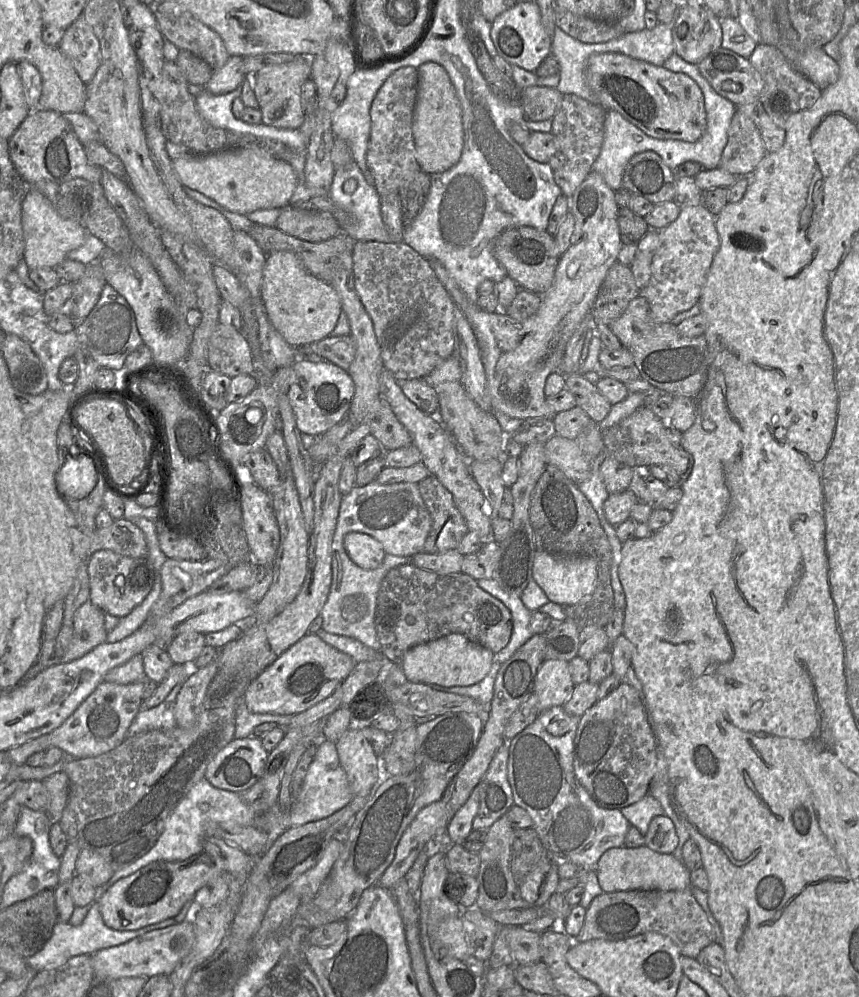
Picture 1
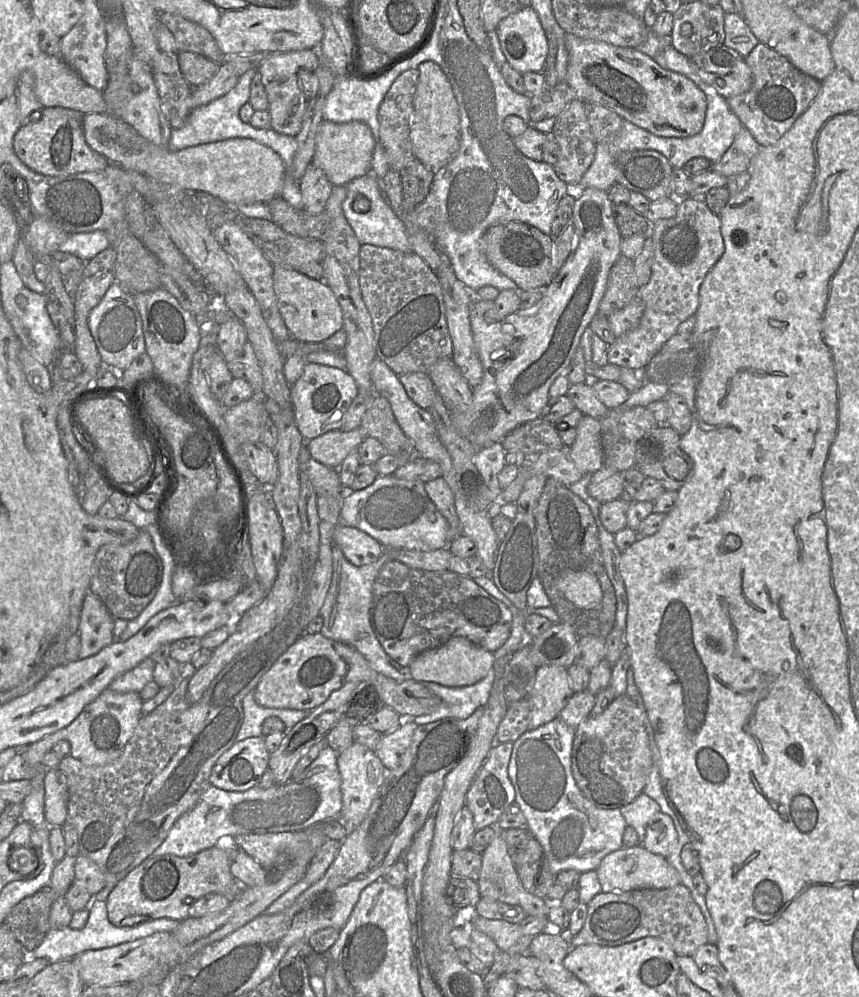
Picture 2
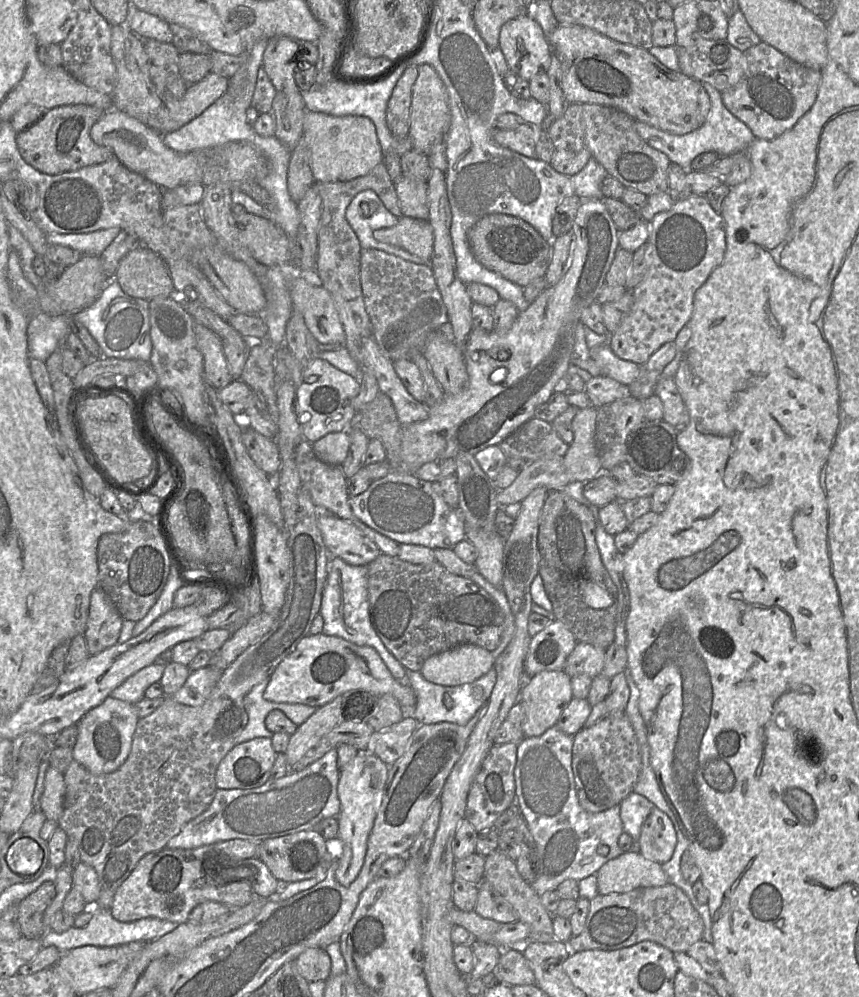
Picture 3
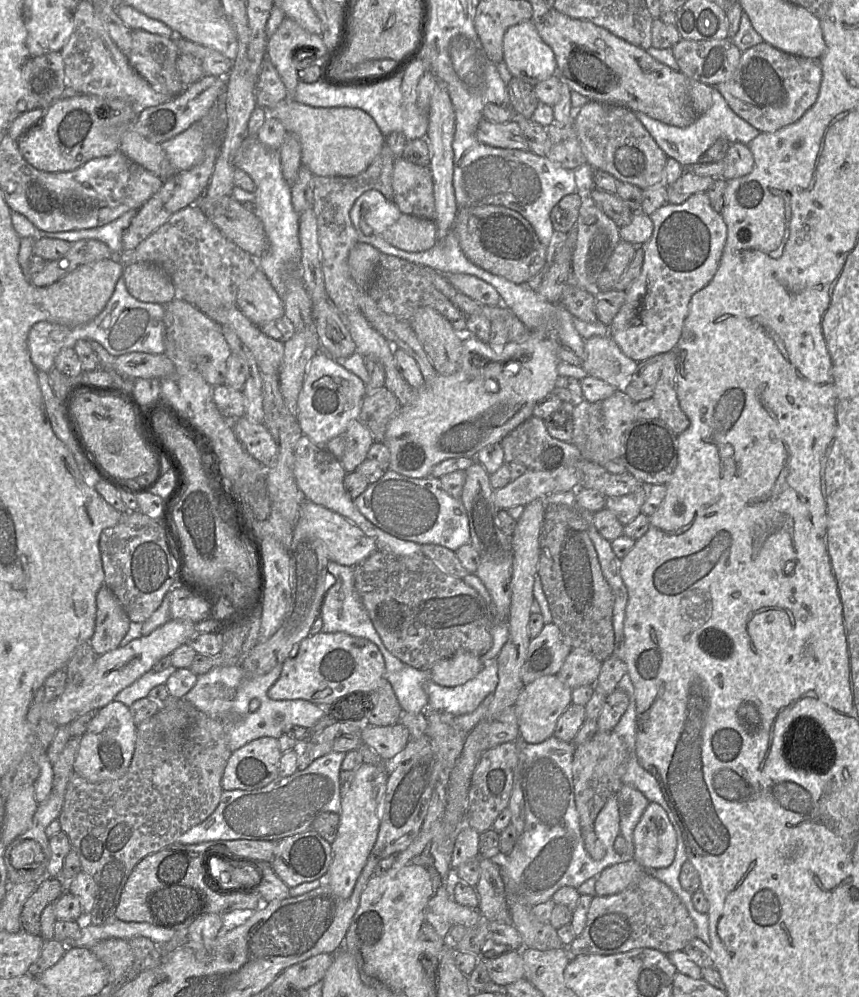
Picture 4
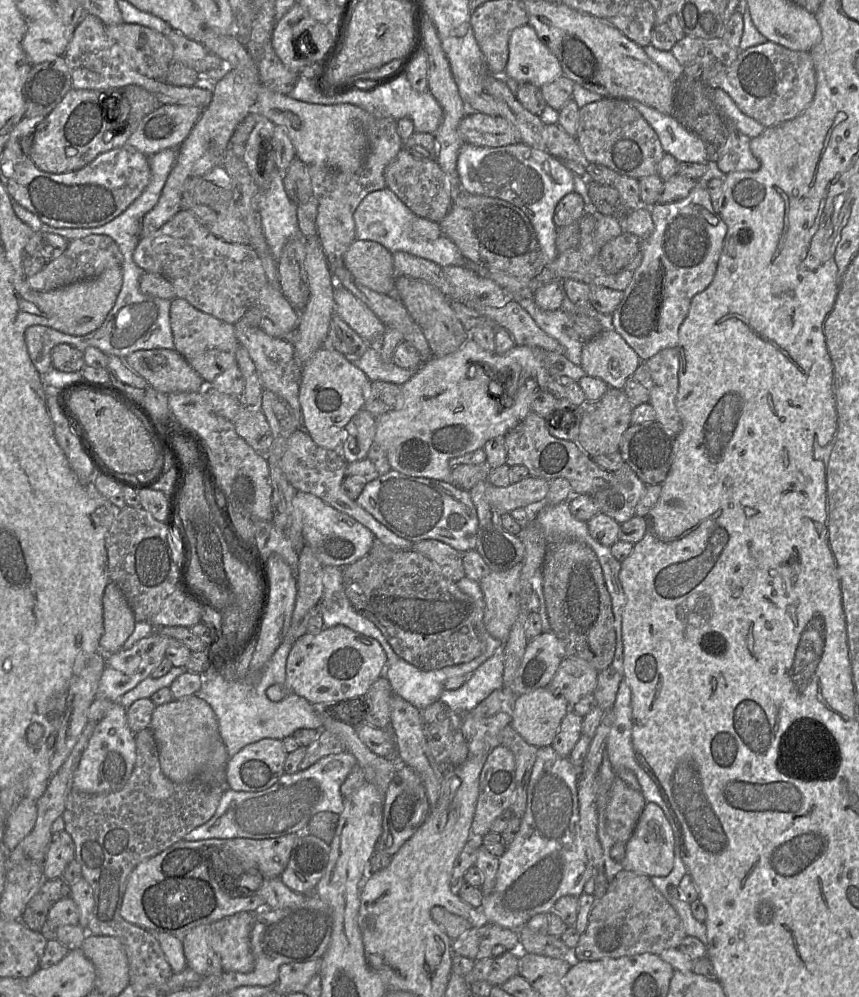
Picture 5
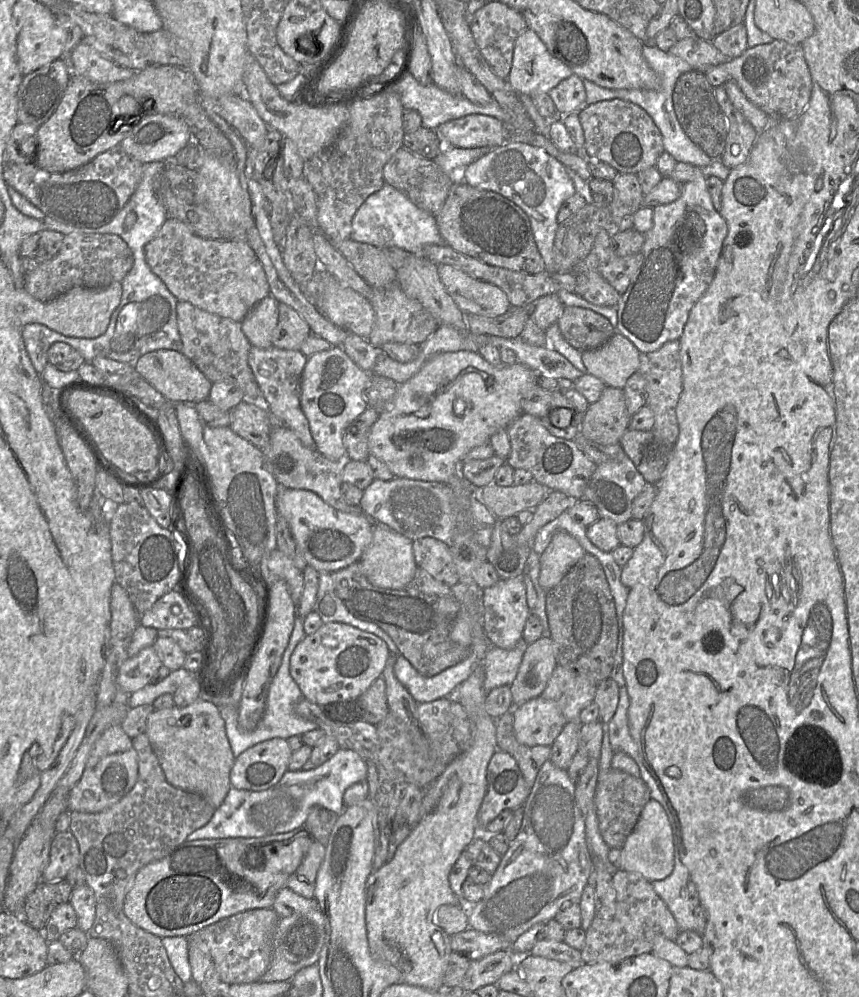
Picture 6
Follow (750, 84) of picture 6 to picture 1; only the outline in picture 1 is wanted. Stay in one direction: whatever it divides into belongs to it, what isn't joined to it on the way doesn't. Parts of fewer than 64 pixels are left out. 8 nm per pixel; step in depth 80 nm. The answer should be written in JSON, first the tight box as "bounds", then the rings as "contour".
{"bounds":[737,44,822,153],"contour":[[[758,44],[748,60],[761,75],[764,88],[754,102],[737,106],[737,109],[756,124],[767,153],[775,152],[784,144],[786,119],[793,113],[812,107],[821,97],[822,90],[798,71],[775,46]]]}

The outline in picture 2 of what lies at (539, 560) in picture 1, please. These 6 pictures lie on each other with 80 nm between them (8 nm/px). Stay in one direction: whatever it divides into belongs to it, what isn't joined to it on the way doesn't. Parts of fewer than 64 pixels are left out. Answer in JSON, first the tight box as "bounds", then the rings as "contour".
{"bounds":[558,569,603,609],"contour":[[[584,569],[560,573],[558,588],[566,599],[584,609],[595,608],[601,603],[603,597],[596,576]]]}

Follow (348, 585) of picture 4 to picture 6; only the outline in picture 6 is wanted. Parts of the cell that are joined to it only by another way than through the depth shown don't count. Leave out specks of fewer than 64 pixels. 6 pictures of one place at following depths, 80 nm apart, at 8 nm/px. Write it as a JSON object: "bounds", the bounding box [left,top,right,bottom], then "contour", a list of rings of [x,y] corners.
{"bounds":[313,572,400,657],"contour":[[[319,572],[319,588],[313,611],[319,614],[324,624],[341,622],[376,635],[387,644],[390,654],[398,657],[400,652],[388,634],[377,625],[360,620],[348,611],[343,601],[335,594],[332,573]]]}

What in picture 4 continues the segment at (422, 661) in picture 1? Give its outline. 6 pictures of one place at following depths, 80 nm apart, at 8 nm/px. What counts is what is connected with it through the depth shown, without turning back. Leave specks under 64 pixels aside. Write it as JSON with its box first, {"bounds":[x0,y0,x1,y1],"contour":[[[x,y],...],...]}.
{"bounds":[430,652,483,687],"contour":[[[459,652],[450,658],[437,661],[430,668],[430,679],[444,687],[462,685],[483,668],[480,657],[470,652]]]}

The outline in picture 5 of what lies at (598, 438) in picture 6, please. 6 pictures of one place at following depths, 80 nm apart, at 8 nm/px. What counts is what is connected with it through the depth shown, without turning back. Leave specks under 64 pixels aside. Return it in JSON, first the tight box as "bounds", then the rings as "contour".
{"bounds":[578,387,633,457],"contour":[[[611,387],[599,400],[587,402],[583,406],[579,422],[578,445],[590,457],[612,454],[619,451],[622,435],[631,425],[633,408],[623,389]]]}

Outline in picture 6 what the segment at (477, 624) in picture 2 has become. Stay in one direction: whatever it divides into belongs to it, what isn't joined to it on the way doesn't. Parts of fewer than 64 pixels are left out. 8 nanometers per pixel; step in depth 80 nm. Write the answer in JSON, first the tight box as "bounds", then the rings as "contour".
{"bounds":[333,561,470,677],"contour":[[[360,561],[333,572],[334,591],[356,618],[380,627],[397,646],[400,655],[406,658],[423,676],[432,677],[454,666],[470,655],[470,647],[462,646],[450,638],[452,624],[461,604],[451,587],[433,578],[428,572],[417,567],[413,579],[402,589],[386,589],[371,584],[364,573]]]}

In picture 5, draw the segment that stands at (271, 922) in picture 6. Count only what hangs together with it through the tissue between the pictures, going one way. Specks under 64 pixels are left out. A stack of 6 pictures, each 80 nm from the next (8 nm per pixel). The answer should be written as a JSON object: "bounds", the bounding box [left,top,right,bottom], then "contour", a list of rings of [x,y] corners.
{"bounds":[211,911,257,973],"contour":[[[243,911],[225,917],[211,925],[211,946],[218,955],[223,971],[248,973],[254,968],[250,935],[255,924],[257,912]]]}

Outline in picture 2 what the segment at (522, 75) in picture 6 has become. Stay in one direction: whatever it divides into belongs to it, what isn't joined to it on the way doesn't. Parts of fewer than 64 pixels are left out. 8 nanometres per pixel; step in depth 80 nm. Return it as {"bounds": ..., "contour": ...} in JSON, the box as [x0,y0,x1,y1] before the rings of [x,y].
{"bounds":[495,6,548,74],"contour":[[[523,6],[518,12],[504,18],[495,33],[502,53],[515,70],[521,74],[544,70],[548,55],[548,40],[538,14],[531,6]]]}

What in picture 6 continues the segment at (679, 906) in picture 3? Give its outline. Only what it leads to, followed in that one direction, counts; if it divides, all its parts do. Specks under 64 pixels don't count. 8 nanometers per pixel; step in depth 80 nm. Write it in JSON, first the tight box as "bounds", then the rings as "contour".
{"bounds":[581,870,680,964],"contour":[[[619,870],[613,876],[613,886],[616,891],[615,915],[611,920],[598,916],[593,919],[586,931],[586,943],[581,951],[581,957],[586,964],[619,964],[625,959],[651,953],[655,934],[662,934],[675,941],[680,932],[677,922],[650,881],[641,875]]]}

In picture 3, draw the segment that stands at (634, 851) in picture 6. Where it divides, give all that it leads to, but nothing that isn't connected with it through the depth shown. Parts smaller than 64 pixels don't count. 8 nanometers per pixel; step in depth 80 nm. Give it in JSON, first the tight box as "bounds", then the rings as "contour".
{"bounds":[639,806,677,864],"contour":[[[656,806],[644,821],[639,846],[646,859],[664,864],[677,845],[677,835],[670,818]]]}

